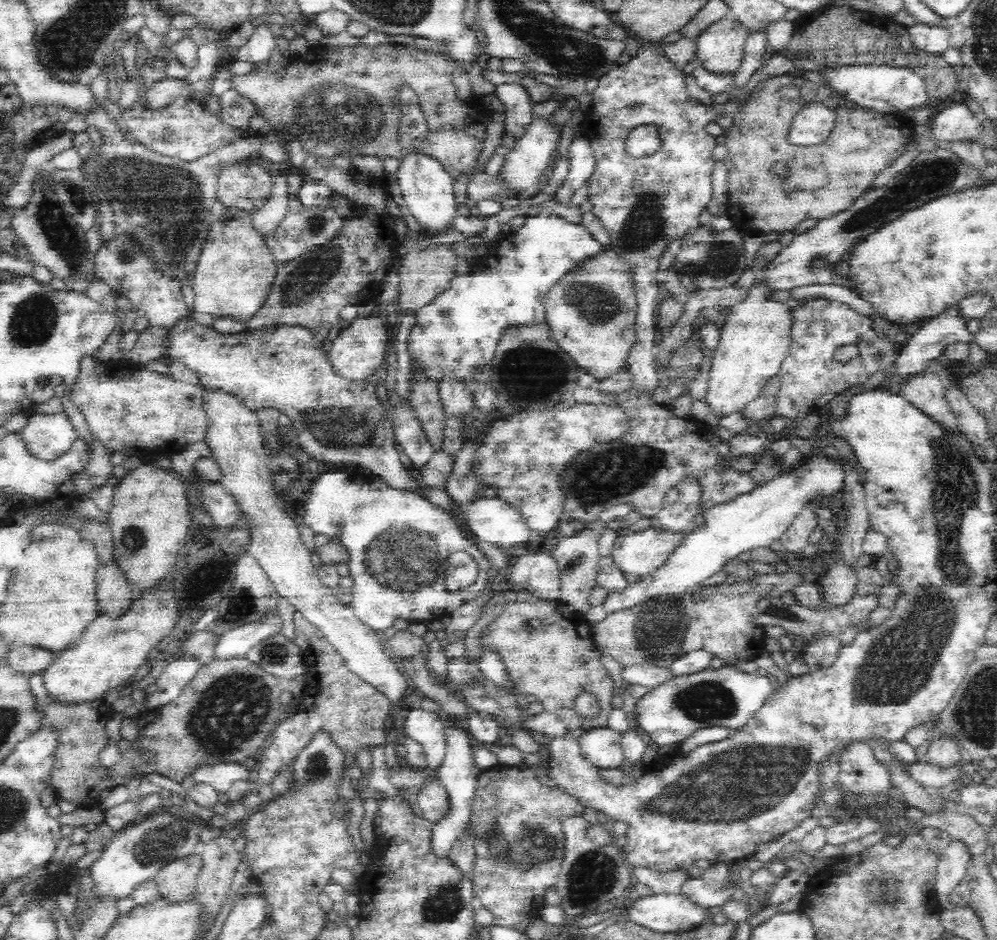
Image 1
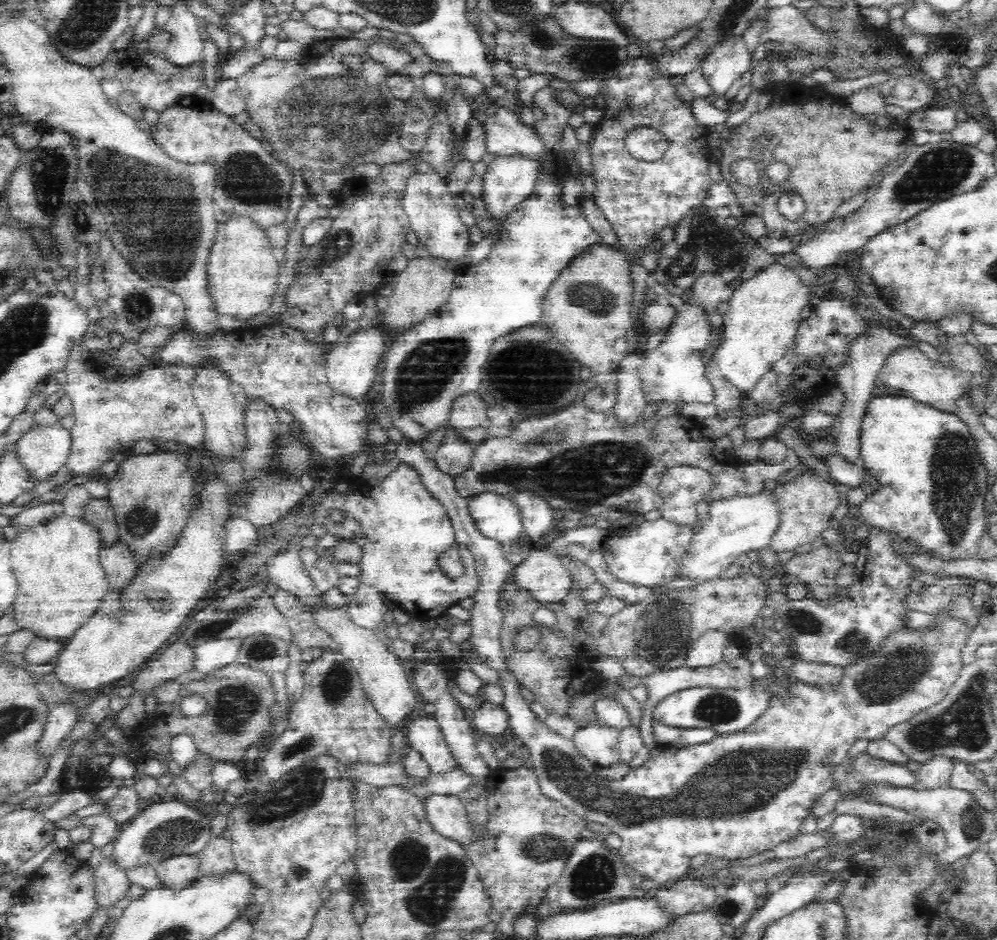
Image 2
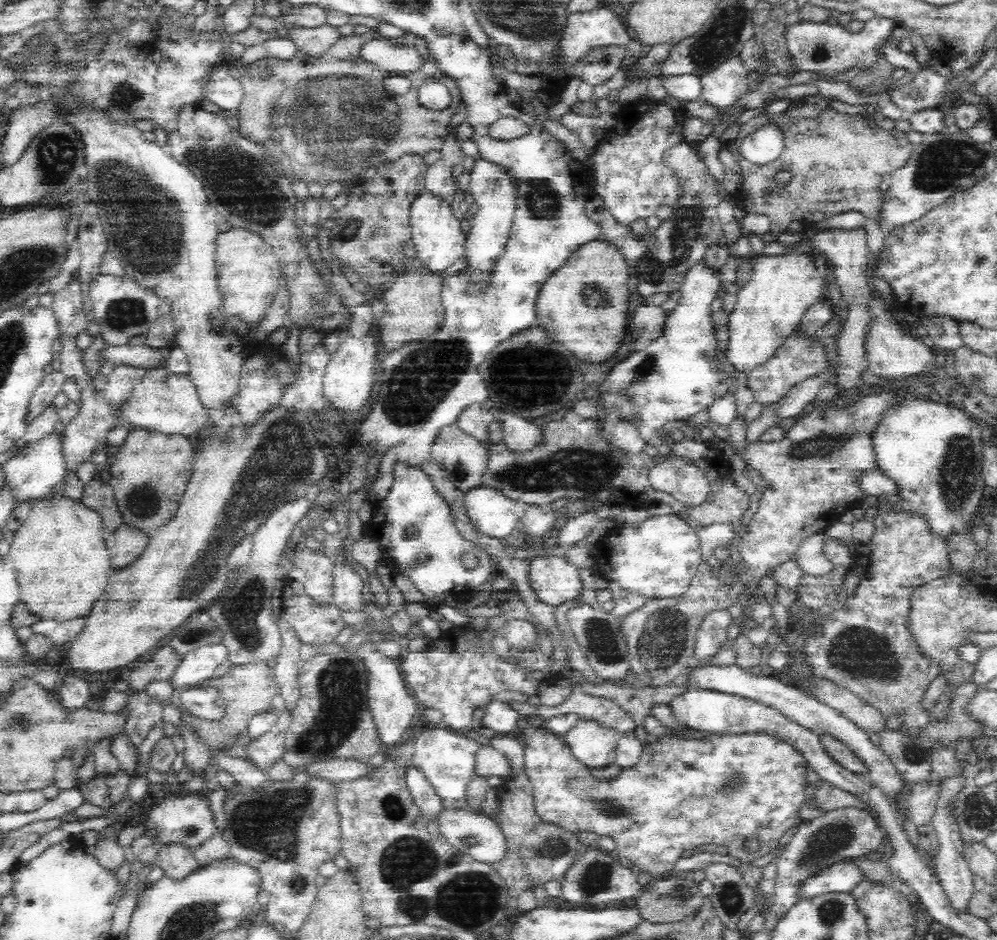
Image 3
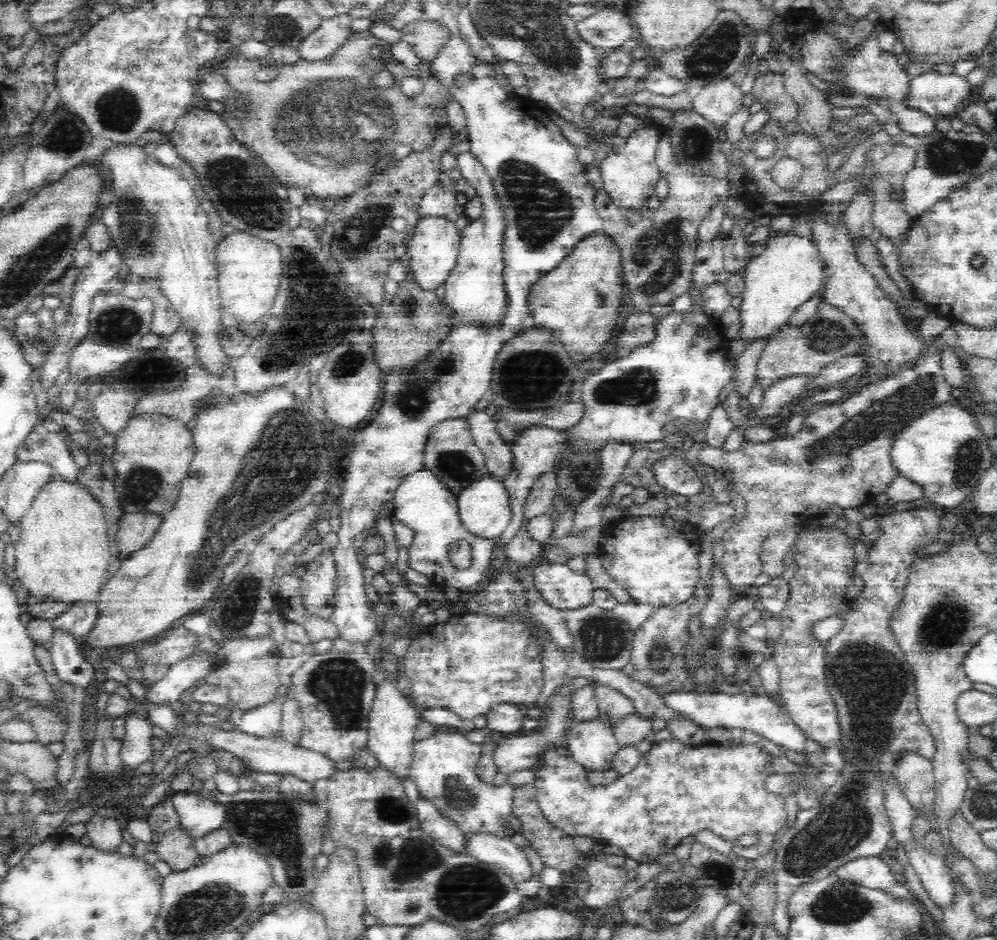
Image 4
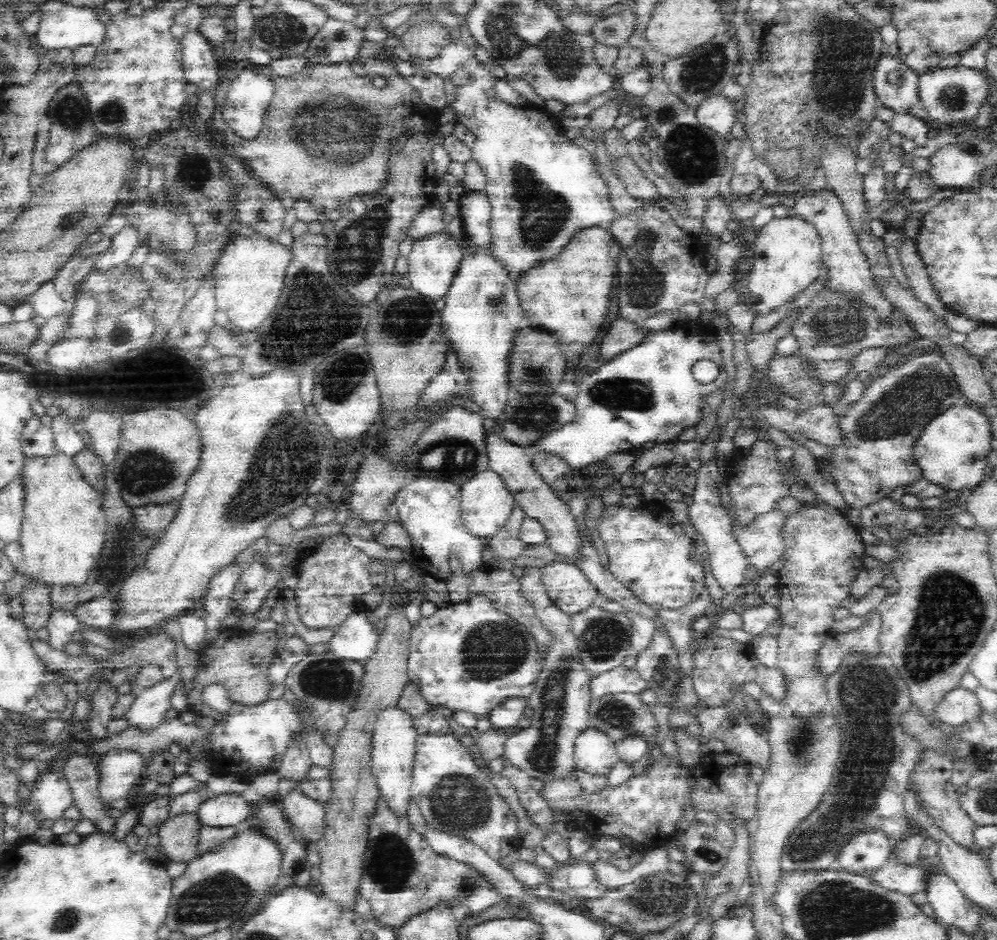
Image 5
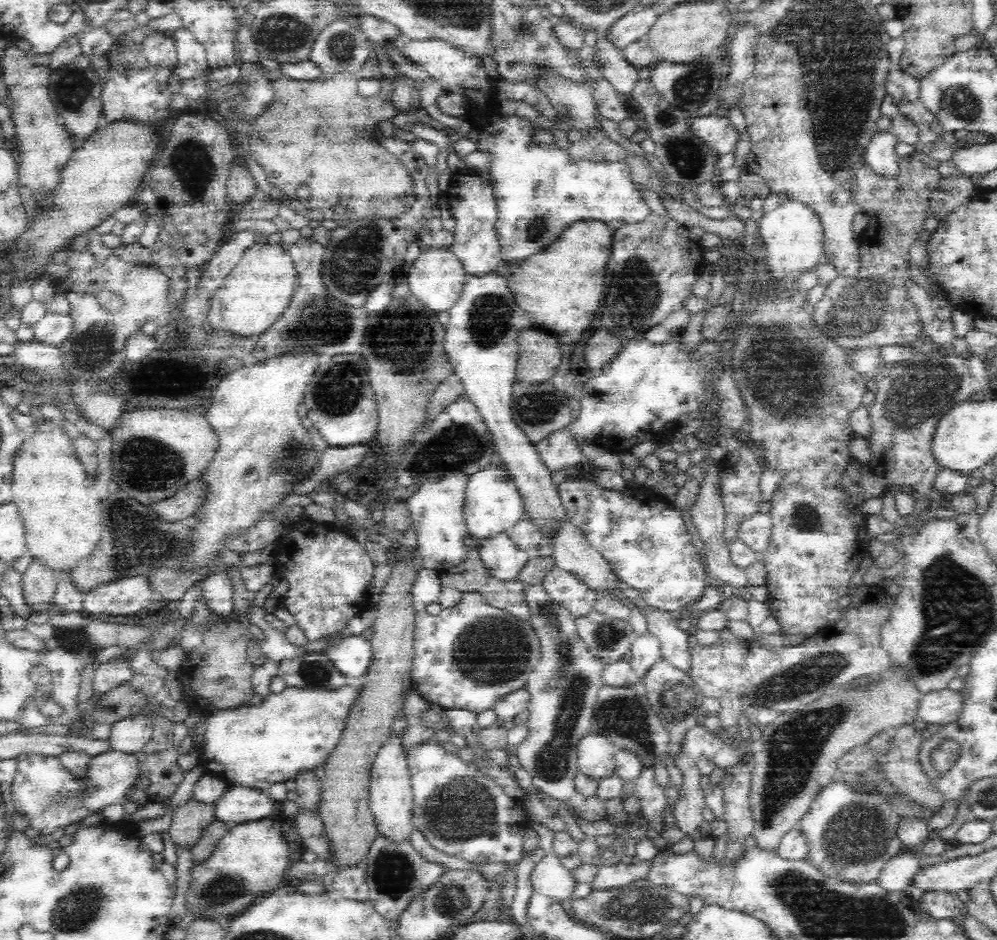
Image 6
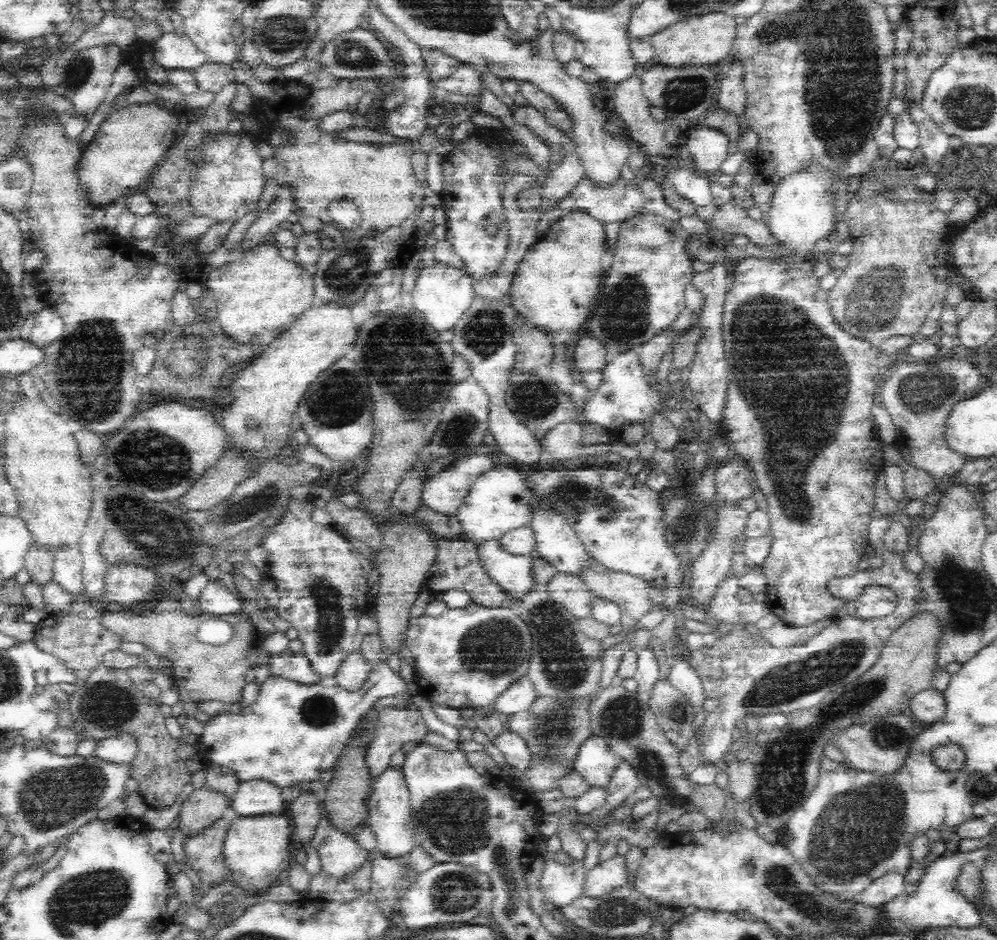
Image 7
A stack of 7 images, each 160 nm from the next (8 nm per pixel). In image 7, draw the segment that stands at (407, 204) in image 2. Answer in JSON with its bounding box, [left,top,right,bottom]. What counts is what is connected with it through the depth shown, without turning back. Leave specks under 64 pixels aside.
[410,261,474,333]

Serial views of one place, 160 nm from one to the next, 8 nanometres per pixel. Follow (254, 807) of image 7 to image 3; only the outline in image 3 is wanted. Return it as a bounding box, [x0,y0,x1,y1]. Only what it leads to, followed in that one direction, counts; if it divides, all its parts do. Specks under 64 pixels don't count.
[143,795,217,848]

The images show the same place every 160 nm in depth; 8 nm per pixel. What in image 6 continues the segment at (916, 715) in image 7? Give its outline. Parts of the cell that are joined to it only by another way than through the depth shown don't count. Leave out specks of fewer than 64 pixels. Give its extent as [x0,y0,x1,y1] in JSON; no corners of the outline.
[918,690,962,729]

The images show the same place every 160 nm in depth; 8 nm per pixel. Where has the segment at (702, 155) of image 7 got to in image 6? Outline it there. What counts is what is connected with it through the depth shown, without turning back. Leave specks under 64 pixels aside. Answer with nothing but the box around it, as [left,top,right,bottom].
[691,112,739,156]

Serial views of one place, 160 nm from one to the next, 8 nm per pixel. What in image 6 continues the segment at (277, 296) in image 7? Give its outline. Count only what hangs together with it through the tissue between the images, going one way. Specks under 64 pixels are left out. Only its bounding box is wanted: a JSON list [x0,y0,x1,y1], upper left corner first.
[216,244,296,337]

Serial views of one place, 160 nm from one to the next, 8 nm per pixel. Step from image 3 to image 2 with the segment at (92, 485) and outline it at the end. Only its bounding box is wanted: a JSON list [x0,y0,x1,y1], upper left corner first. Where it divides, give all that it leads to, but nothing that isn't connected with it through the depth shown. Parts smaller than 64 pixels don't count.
[83,498,119,549]

